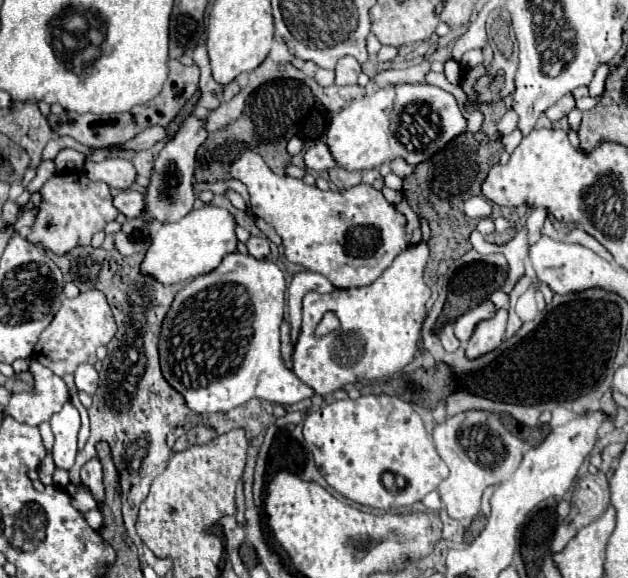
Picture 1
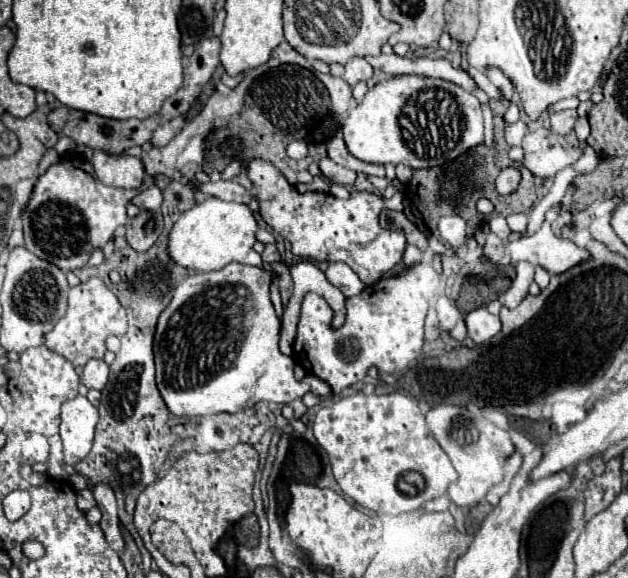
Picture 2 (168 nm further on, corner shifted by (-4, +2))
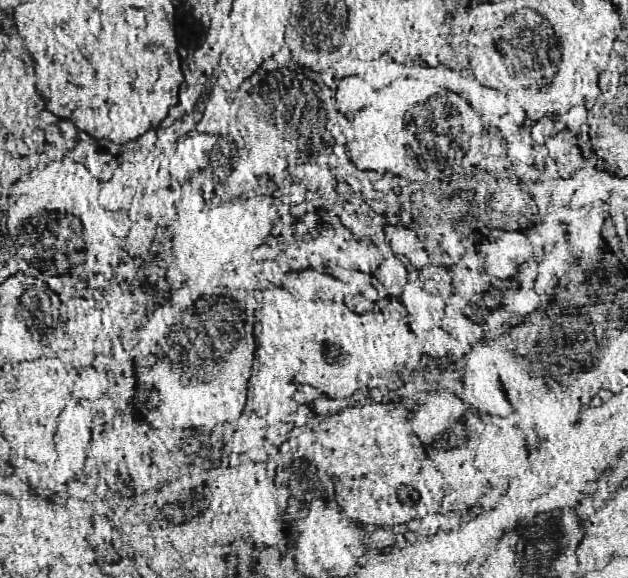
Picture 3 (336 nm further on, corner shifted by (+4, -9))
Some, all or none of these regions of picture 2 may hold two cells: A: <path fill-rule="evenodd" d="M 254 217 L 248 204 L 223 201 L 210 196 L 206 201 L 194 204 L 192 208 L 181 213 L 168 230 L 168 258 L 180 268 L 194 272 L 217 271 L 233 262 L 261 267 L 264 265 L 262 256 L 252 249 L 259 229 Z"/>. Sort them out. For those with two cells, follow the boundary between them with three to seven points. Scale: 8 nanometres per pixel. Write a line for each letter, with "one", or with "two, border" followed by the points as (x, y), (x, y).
A: one

